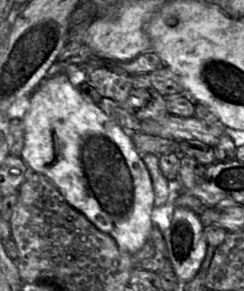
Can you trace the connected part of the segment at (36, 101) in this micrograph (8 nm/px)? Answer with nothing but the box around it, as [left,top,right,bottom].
[21,72,155,255]

